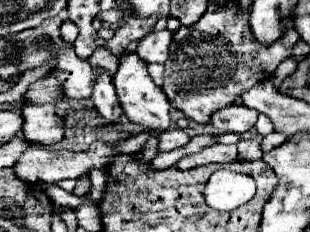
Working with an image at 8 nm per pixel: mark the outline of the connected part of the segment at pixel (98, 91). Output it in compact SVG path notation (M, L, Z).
M96 69L96 71L102 71L102 75L98 77L98 83L94 83L92 103L96 105L98 113L106 119L106 123L118 123L122 117L122 107L118 103L116 91L114 91L112 77L106 69Z

